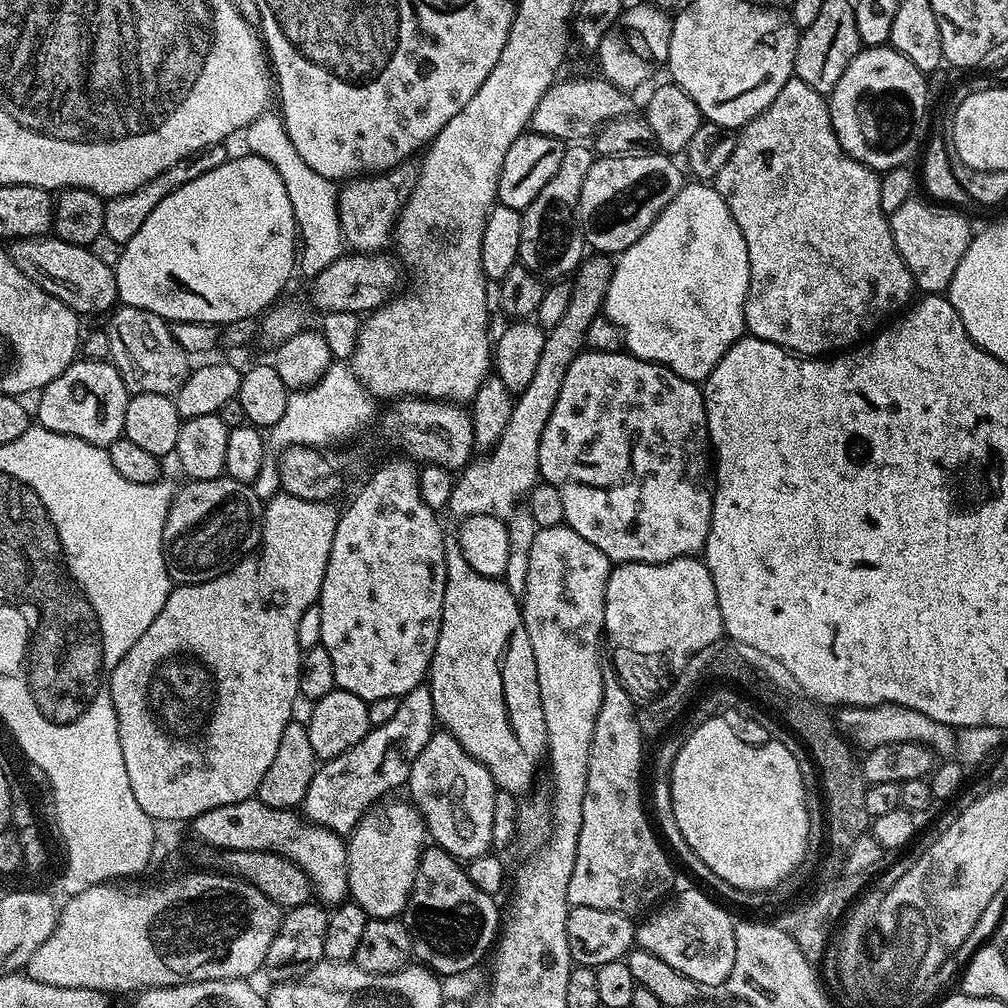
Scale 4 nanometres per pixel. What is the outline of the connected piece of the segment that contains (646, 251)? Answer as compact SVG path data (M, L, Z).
M688 182L678 190L678 194L670 202L670 206L666 206L666 210L662 210L662 214L658 214L658 218L652 223L650 230L646 230L646 234L642 234L642 238L638 238L638 242L634 242L634 246L619 253L612 269L610 286L606 290L602 312L610 322L614 322L614 326L618 326L622 330L624 347L631 355L637 356L639 360L648 360L651 364L663 364L665 368L674 370L674 374L687 380L703 382L712 373L714 366L718 366L718 362L728 353L730 346L734 346L737 340L745 335L744 303L748 297L749 286L750 258L747 256L746 239L742 236L742 230L738 228L726 202L711 183Z

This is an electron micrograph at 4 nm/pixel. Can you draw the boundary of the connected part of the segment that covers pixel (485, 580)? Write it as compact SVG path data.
M459 546L446 551L446 594L442 602L442 626L438 634L438 646L432 655L426 683L432 691L434 714L439 727L450 733L494 778L497 789L513 794L528 794L533 791L538 773L524 762L524 752L514 738L510 722L510 704L504 688L504 658L508 652L506 634L510 634L518 620L524 620L521 601L508 589L503 579L483 576L466 562Z

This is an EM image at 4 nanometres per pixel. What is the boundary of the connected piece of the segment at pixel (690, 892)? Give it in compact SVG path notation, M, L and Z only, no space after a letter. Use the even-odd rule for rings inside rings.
M690 888L661 903L643 923L637 925L636 944L662 958L698 986L723 985L736 961L736 922L704 893Z

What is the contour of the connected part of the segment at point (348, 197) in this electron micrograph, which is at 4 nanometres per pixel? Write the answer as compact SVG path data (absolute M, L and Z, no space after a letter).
M408 166L393 168L383 174L365 174L352 178L339 189L341 234L353 253L379 253L393 243L396 219L414 183L414 172Z

